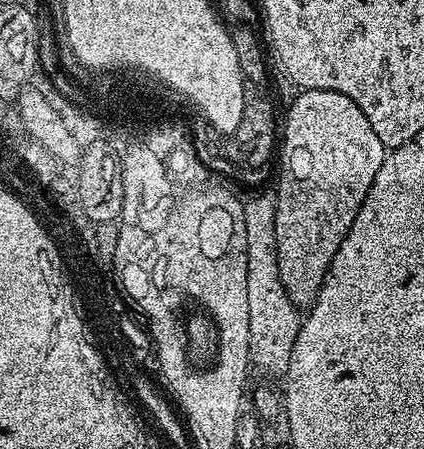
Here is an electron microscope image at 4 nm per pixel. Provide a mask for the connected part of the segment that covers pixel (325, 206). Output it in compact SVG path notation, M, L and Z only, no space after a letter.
M303 89L296 95L298 97L289 105L289 114L286 117L284 114L283 136L279 141L281 174L275 188L275 247L279 279L283 279L291 303L308 307L317 300L323 279L335 259L335 251L339 251L343 239L351 231L351 223L355 223L355 215L359 215L359 207L363 207L363 199L367 199L367 191L371 191L371 183L375 183L375 175L379 175L379 167L383 167L387 150L379 143L375 127L367 123L367 115L363 115L347 95L322 89Z

